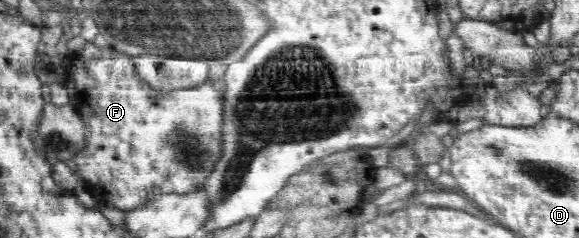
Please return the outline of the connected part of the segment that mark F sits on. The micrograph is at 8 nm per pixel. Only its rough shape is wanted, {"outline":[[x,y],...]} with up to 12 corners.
{"outline":[[87,42],[76,157],[123,211],[204,185],[224,88],[164,93]]}

